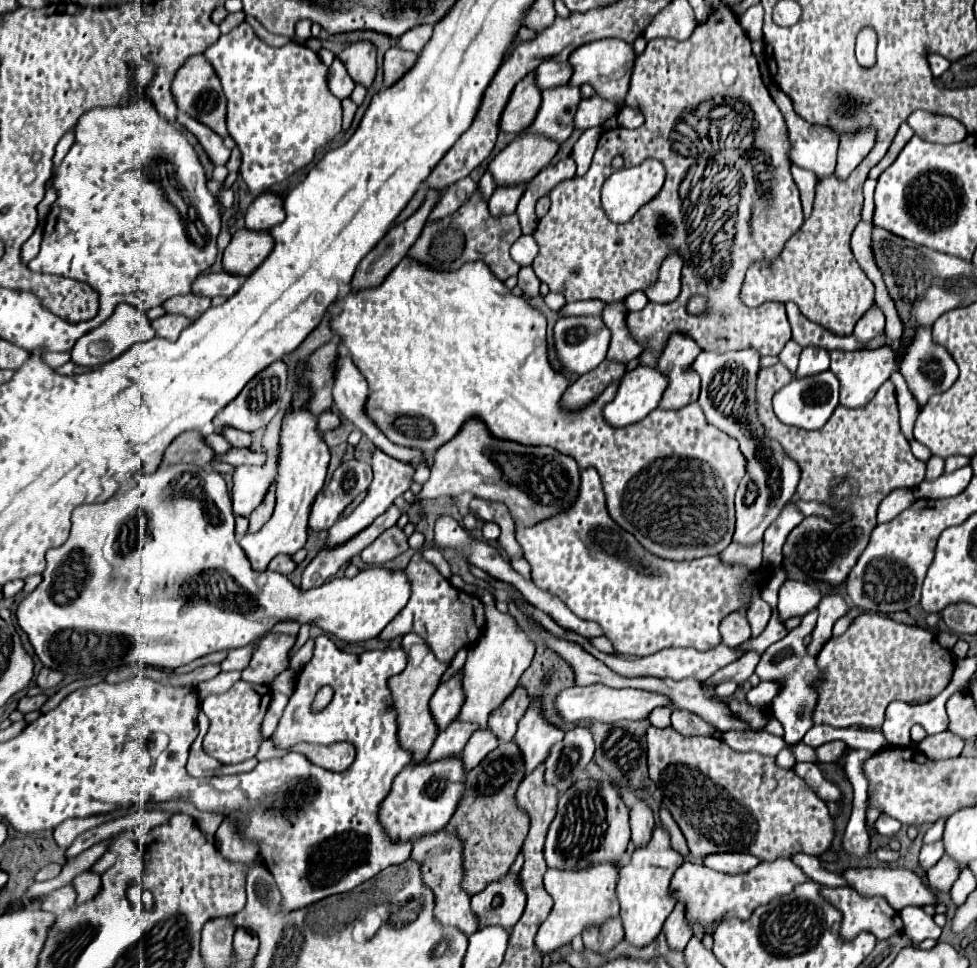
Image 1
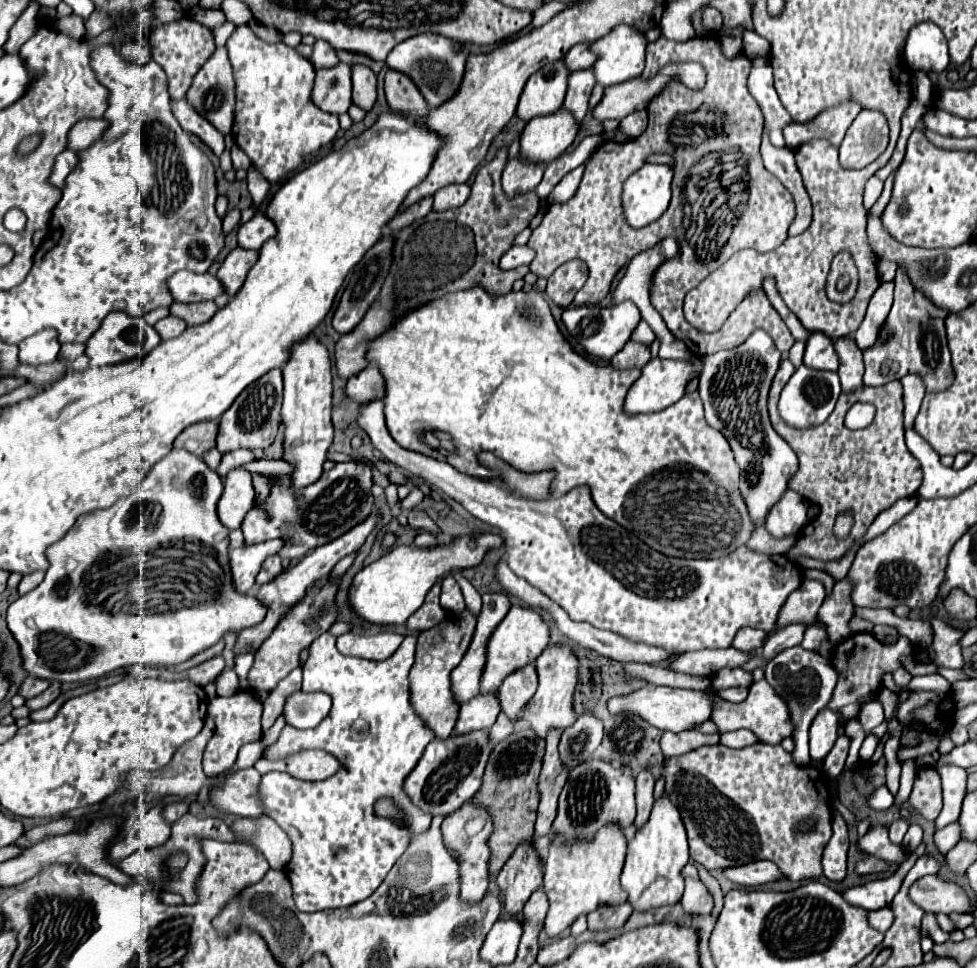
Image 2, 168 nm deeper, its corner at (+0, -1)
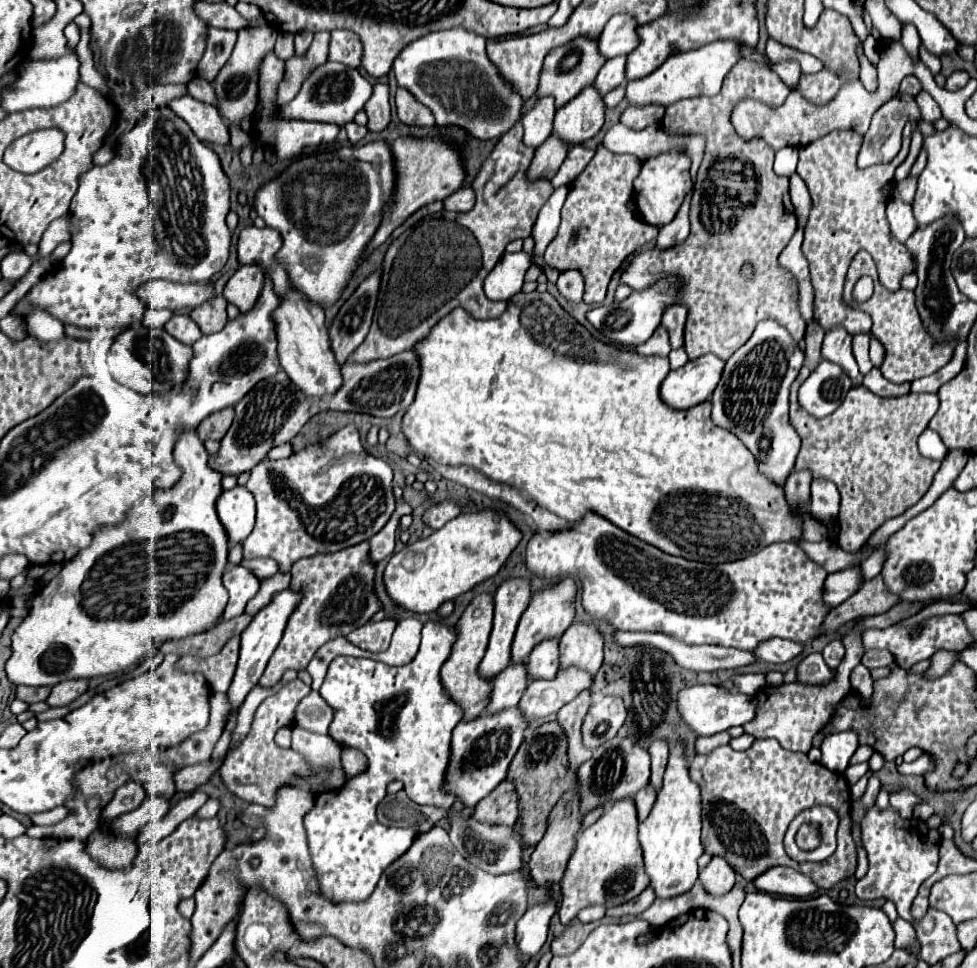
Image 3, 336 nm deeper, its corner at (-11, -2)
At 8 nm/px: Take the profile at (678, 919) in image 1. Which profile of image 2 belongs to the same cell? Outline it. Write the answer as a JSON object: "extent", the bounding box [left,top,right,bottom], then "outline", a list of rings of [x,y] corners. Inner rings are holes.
{"extent":[682,878,714,914],"outline":[[[686,878],[682,906],[688,914],[710,914],[712,912],[714,898],[700,878]]]}

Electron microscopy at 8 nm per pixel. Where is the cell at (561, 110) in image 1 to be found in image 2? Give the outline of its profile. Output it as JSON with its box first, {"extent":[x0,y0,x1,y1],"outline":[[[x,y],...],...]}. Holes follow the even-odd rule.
{"extent":[562,70,594,120],"outline":[[[578,70],[570,74],[570,82],[568,82],[568,92],[564,98],[562,108],[570,110],[576,120],[582,120],[586,116],[586,106],[588,106],[588,98],[592,94],[592,86],[594,86],[594,70]]]}

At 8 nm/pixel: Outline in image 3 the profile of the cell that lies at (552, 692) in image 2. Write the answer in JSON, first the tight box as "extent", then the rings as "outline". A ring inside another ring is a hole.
{"extent":[559,623,603,675],"outline":[[[573,623],[559,639],[559,669],[577,667],[595,675],[603,663],[603,637],[595,625]]]}

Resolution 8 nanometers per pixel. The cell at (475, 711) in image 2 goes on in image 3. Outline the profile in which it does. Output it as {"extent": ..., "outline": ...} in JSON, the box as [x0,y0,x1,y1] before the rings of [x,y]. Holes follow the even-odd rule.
{"extent":[485,665,527,715],"outline":[[[517,665],[517,667],[507,667],[505,671],[501,671],[501,675],[497,675],[493,679],[493,689],[491,689],[491,699],[489,705],[485,709],[487,715],[495,715],[503,709],[515,707],[523,695],[527,687],[527,675],[525,675],[525,667]]]}

